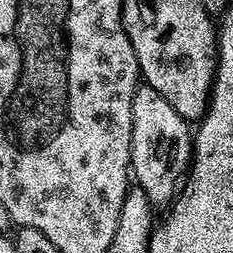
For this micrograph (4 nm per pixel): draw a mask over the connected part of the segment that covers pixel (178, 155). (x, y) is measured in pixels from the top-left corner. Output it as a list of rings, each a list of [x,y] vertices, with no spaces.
[[[139,85],[132,100],[130,169],[133,181],[144,188],[151,206],[162,208],[171,201],[175,193],[174,178],[181,179],[187,173],[193,153],[191,123],[182,118],[180,112],[176,112],[176,108],[164,100],[164,96],[160,96],[156,88]]]

